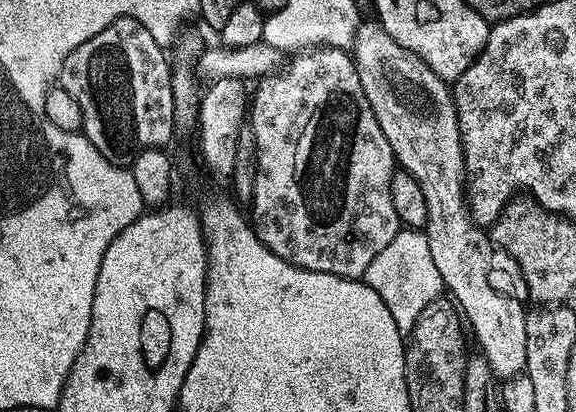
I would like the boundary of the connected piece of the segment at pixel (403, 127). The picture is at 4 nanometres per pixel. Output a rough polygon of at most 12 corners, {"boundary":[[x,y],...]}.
{"boundary":[[360,23],[361,90],[429,210],[429,251],[496,377],[527,287],[467,211],[448,81]]}

